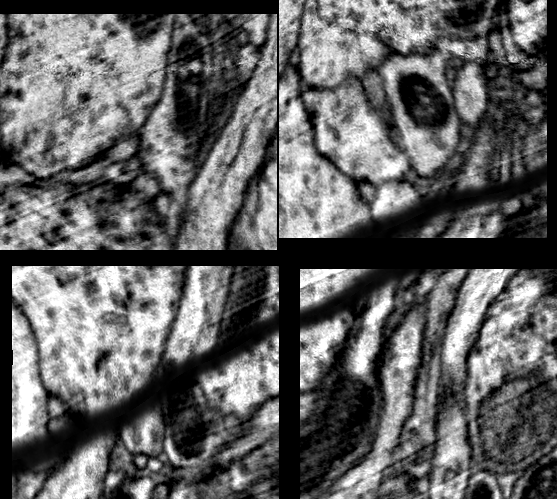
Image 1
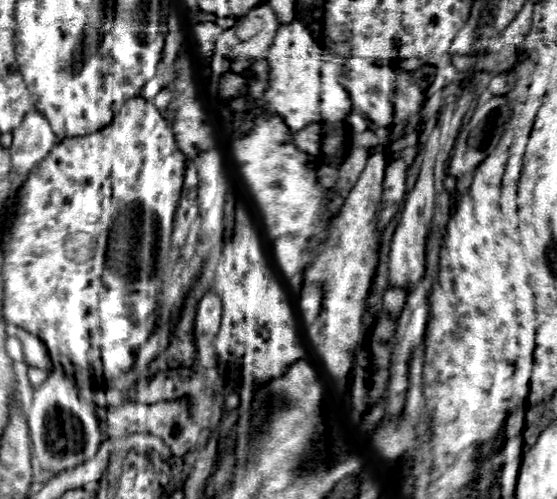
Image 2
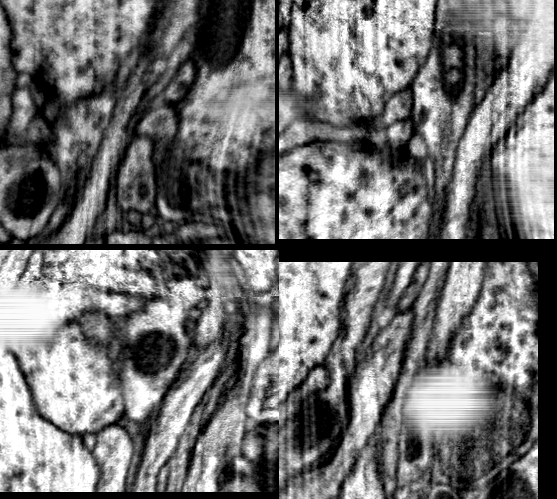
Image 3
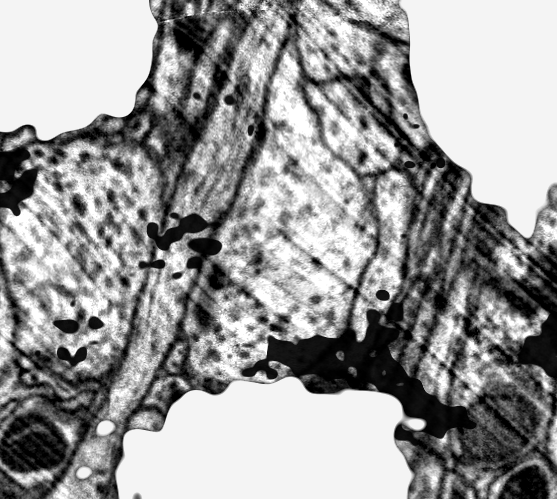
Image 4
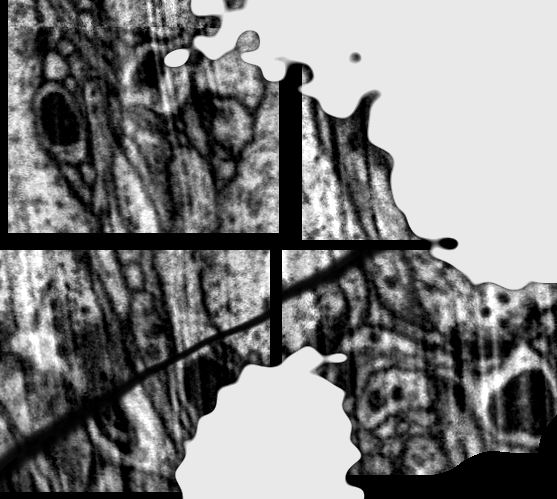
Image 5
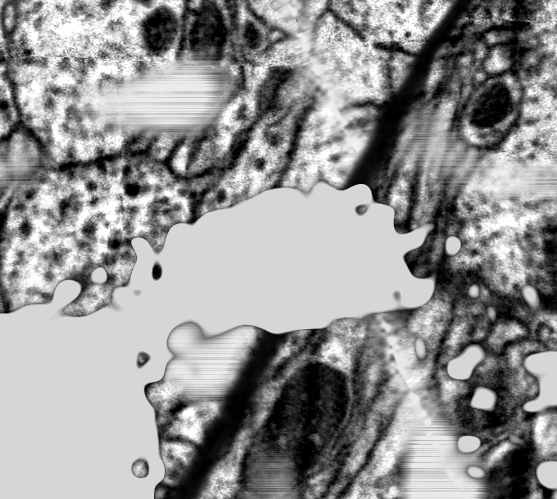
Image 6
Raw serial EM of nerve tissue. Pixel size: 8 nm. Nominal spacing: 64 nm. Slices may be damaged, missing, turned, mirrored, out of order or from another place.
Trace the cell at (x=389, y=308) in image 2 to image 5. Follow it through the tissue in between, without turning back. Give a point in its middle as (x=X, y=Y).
(x=133, y=276)

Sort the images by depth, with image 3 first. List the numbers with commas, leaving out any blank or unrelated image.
3, 1, 4, 6, 5, 2

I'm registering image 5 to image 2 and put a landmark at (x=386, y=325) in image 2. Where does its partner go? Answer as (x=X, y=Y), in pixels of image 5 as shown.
(x=144, y=307)

